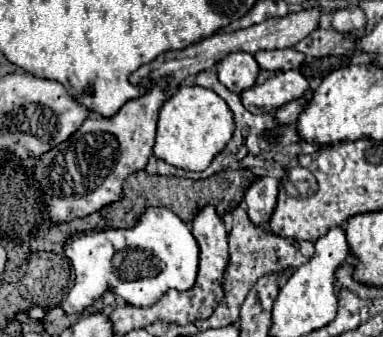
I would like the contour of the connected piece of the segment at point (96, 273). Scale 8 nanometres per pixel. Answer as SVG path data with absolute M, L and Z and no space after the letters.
M168 208L144 210L134 228L82 234L64 246L64 254L76 274L74 286L62 304L68 314L82 312L108 288L132 306L150 306L170 288L190 290L198 272L198 244L190 228Z

